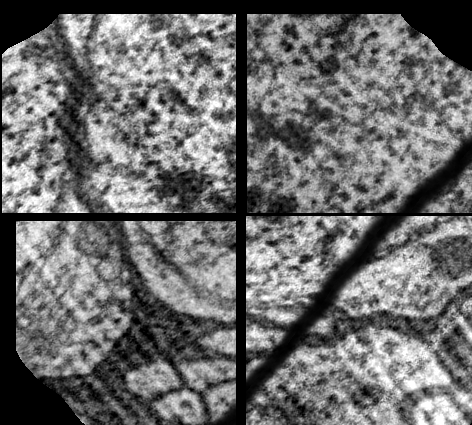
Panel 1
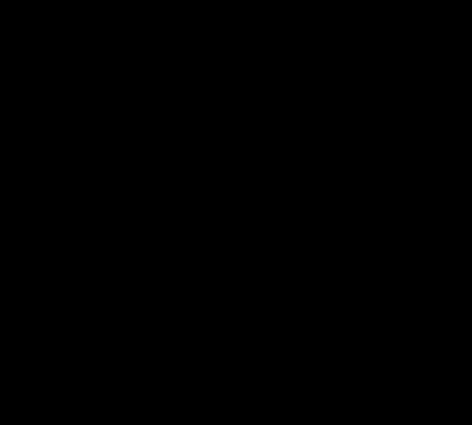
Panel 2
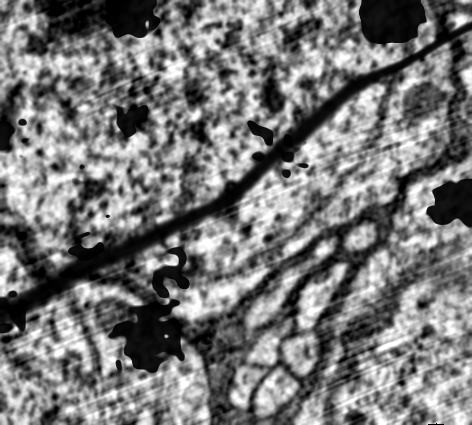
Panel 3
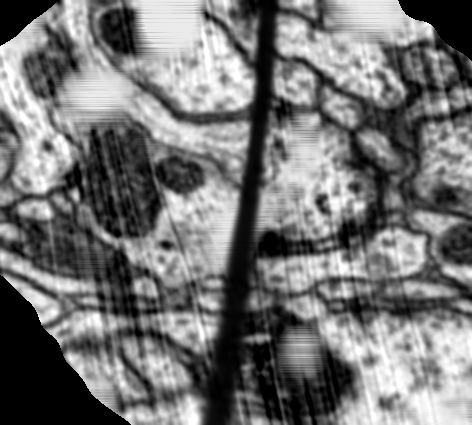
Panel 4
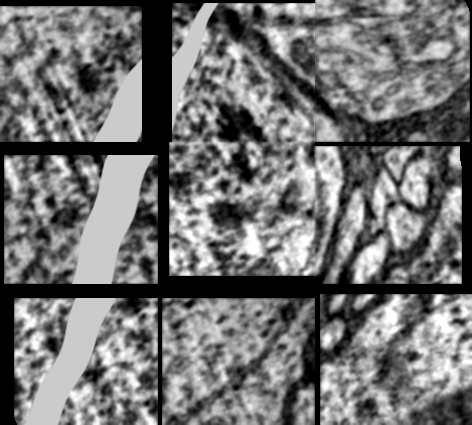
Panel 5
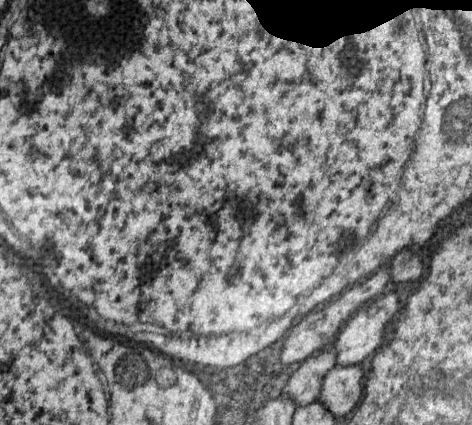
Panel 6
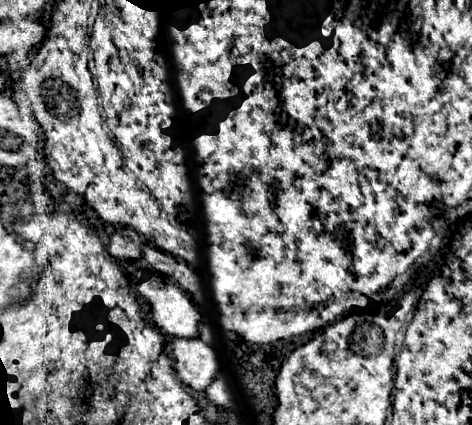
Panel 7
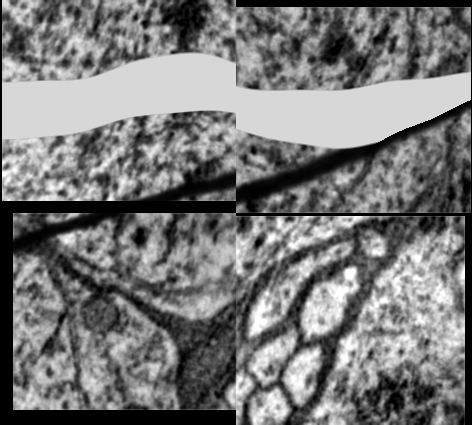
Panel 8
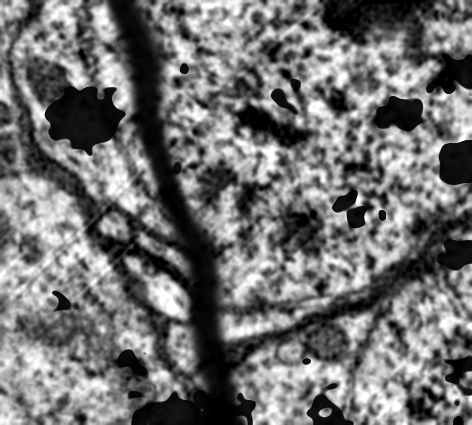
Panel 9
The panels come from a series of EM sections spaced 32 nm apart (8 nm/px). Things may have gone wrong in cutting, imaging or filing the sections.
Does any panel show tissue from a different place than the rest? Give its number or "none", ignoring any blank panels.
4

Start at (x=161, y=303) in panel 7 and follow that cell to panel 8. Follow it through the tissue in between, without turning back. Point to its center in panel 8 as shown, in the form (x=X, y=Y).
(x=325, y=309)

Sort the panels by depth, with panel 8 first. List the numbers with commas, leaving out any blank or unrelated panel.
8, 7, 6, 9, 1, 5, 3

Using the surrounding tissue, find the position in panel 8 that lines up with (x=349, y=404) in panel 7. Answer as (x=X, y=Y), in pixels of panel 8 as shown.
(x=115, y=375)

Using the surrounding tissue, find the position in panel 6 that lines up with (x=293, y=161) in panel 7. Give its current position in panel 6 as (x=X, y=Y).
(x=189, y=188)

